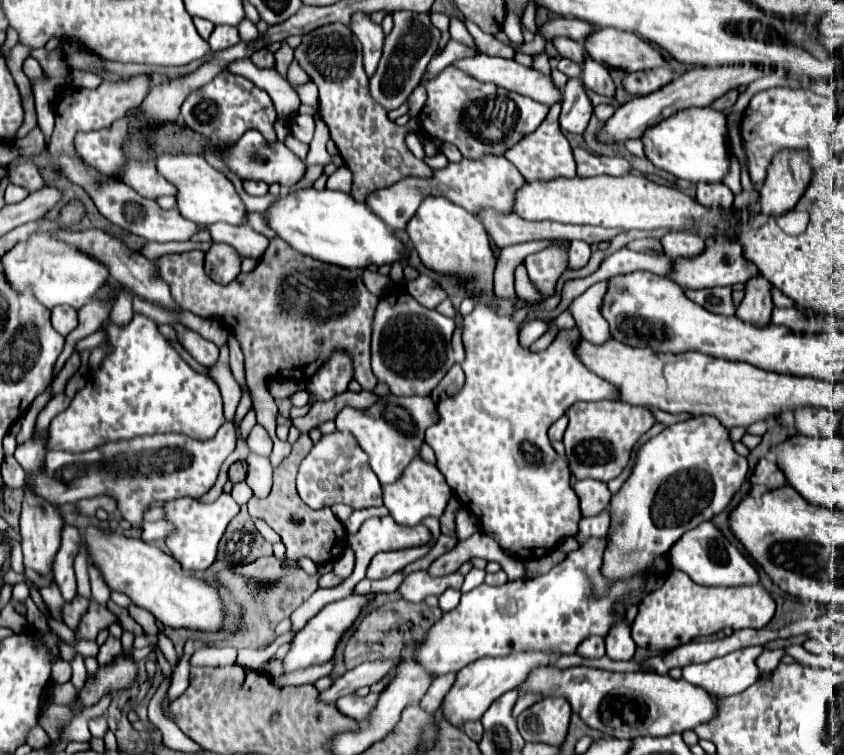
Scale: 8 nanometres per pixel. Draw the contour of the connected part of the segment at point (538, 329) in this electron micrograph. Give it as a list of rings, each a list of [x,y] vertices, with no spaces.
[[[532,322],[528,326],[524,326],[524,330],[520,332],[520,344],[522,348],[530,346],[532,342],[536,342],[542,334],[546,334],[550,328],[550,324],[544,324],[544,322]]]

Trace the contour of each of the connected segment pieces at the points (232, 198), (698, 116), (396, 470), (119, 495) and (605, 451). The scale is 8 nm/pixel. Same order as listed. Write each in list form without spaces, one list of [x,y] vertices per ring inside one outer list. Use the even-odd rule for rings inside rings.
[[[160,154],[156,160],[156,170],[176,188],[176,206],[178,212],[200,226],[208,226],[214,222],[242,224],[246,220],[246,210],[236,194],[234,184],[216,168],[212,168],[204,156],[200,154]]]
[[[712,106],[706,108],[684,108],[664,118],[660,124],[648,128],[642,134],[644,154],[656,166],[676,178],[698,182],[722,182],[730,160],[728,160],[728,128],[726,116]]]
[[[380,396],[370,408],[356,410],[356,408],[344,408],[338,414],[336,426],[342,432],[350,432],[358,446],[368,454],[370,466],[376,472],[380,484],[390,484],[398,480],[398,476],[404,472],[404,468],[410,464],[412,456],[420,452],[420,446],[424,442],[424,432],[432,424],[440,420],[438,410],[432,402],[432,398],[406,398],[406,396]]]
[[[226,422],[212,440],[196,440],[186,434],[152,434],[152,436],[138,436],[132,440],[116,440],[102,444],[94,450],[88,452],[64,452],[64,450],[52,450],[46,456],[44,470],[38,476],[28,478],[28,482],[34,486],[36,494],[42,496],[44,500],[52,504],[66,504],[66,502],[78,502],[82,498],[94,498],[94,496],[110,496],[116,500],[116,508],[124,520],[128,520],[132,526],[142,524],[142,512],[152,504],[152,502],[164,502],[164,500],[174,500],[174,498],[184,498],[192,496],[198,498],[206,494],[220,472],[222,462],[226,460],[228,454],[232,454],[236,448],[236,432],[234,424]]]
[[[600,400],[600,402],[576,402],[566,412],[570,424],[564,434],[566,458],[570,472],[582,478],[596,478],[602,482],[614,480],[630,460],[632,446],[638,442],[642,434],[646,434],[654,424],[654,414],[644,406],[628,406],[614,400]]]

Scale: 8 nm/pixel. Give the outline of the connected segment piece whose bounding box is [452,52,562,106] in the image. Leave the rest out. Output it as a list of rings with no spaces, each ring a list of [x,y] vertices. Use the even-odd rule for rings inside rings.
[[[474,54],[474,56],[468,56],[468,58],[462,58],[462,60],[456,60],[452,62],[454,68],[462,70],[464,74],[480,80],[480,82],[492,82],[504,90],[510,90],[510,92],[518,92],[522,96],[530,96],[542,104],[548,104],[552,106],[556,100],[562,100],[562,94],[560,90],[556,88],[556,84],[552,82],[550,76],[544,76],[540,74],[538,70],[534,68],[528,68],[528,66],[522,66],[518,64],[516,60],[512,58],[500,58],[500,56],[488,56],[488,54]]]

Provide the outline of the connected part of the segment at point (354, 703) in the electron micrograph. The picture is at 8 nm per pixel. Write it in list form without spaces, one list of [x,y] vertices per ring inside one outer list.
[[[370,692],[366,698],[360,698],[360,696],[356,696],[356,694],[348,694],[348,696],[340,698],[340,700],[336,702],[336,706],[338,706],[340,712],[344,712],[346,716],[352,716],[352,718],[356,718],[356,720],[366,720],[366,716],[374,710],[376,702],[378,702],[378,694],[372,694],[372,692]]]

